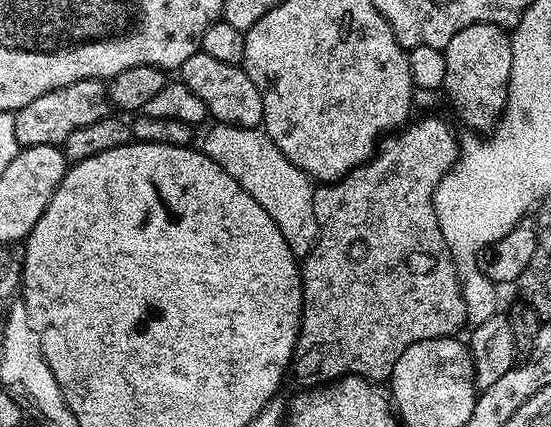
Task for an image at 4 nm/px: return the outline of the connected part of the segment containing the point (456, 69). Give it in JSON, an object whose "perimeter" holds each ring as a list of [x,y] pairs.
{"perimeter":[[[491,23],[468,25],[468,29],[460,29],[452,41],[444,48],[444,81],[441,90],[446,91],[454,111],[467,123],[469,130],[474,133],[489,133],[498,125],[506,110],[506,101],[510,97],[510,74],[512,73],[512,45],[510,35],[503,28]]]}

